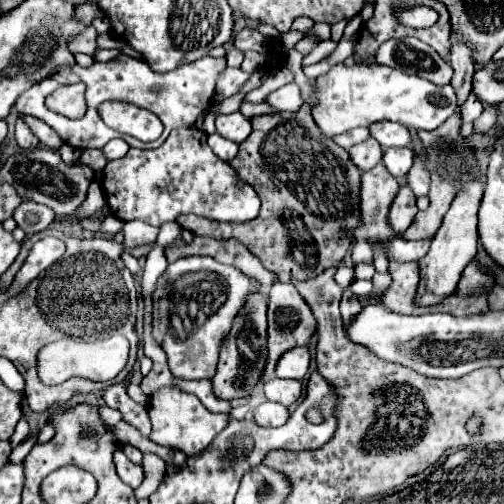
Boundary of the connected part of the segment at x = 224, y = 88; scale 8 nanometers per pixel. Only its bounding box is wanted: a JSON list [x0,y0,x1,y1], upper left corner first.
[216,67,252,99]

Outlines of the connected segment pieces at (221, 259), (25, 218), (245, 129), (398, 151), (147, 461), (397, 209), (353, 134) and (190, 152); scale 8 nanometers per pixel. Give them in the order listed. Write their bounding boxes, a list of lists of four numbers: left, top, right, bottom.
[[164,235,278,289],[14,201,56,235],[216,111,250,143],[382,147,414,179],[134,455,166,499],[388,187,418,233],[332,127,370,149],[102,129,260,227]]

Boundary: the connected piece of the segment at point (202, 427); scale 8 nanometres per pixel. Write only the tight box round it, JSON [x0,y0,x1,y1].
[148,387,228,457]

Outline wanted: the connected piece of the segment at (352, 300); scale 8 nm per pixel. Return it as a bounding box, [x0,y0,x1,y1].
[340,287,362,325]

